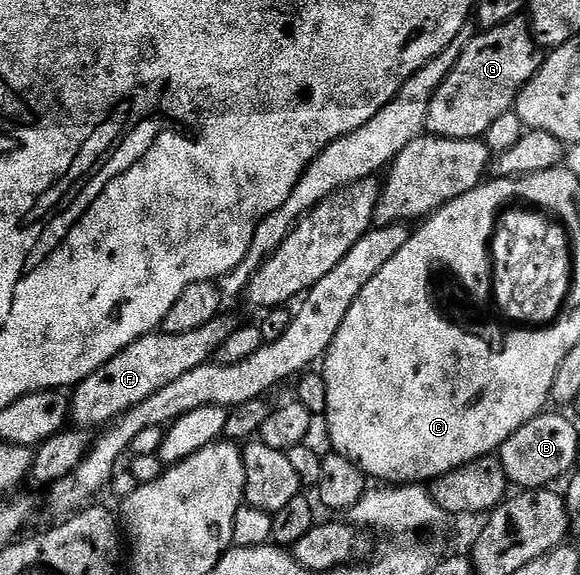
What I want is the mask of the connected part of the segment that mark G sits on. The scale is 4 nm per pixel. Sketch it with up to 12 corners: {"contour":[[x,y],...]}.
{"contour":[[524,21],[481,30],[423,130],[481,138],[539,65]]}

